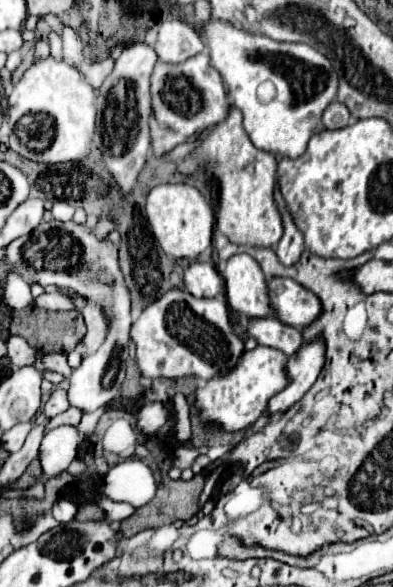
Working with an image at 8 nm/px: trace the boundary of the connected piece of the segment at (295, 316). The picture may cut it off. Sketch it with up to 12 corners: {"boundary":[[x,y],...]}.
{"boundary":[[291,278],[267,284],[279,320],[305,328],[321,300]]}

